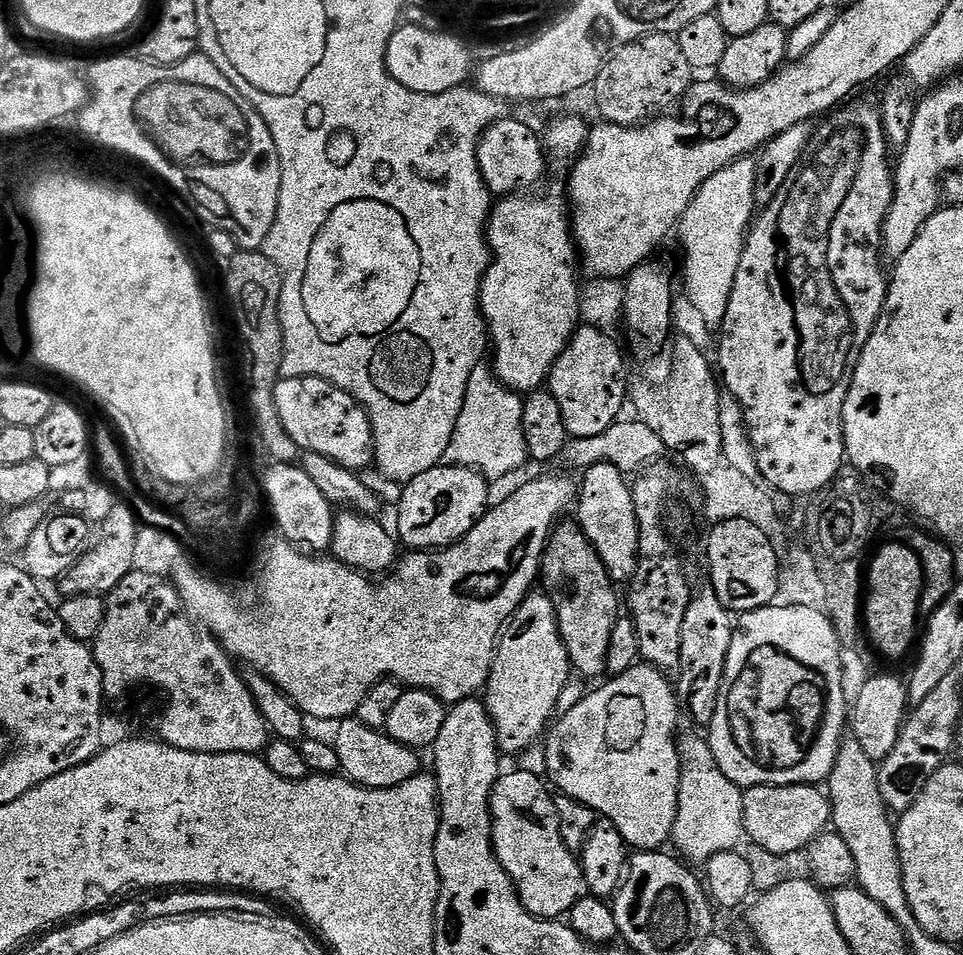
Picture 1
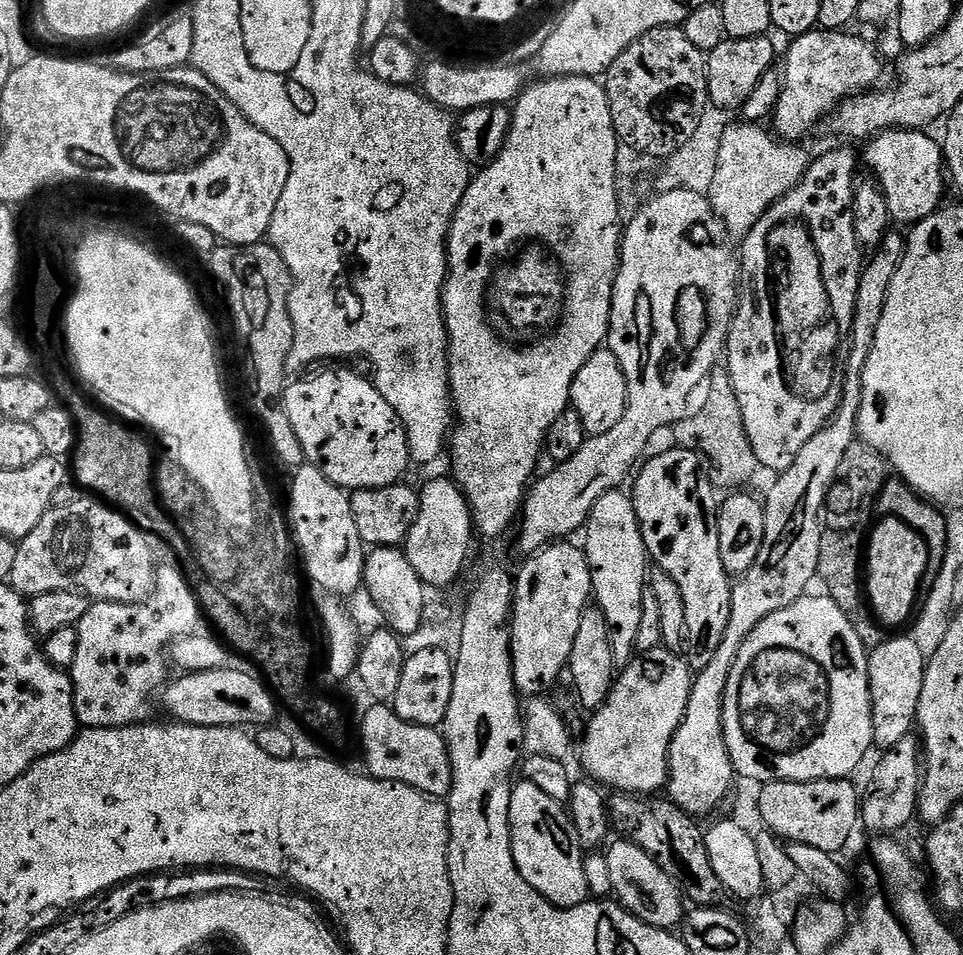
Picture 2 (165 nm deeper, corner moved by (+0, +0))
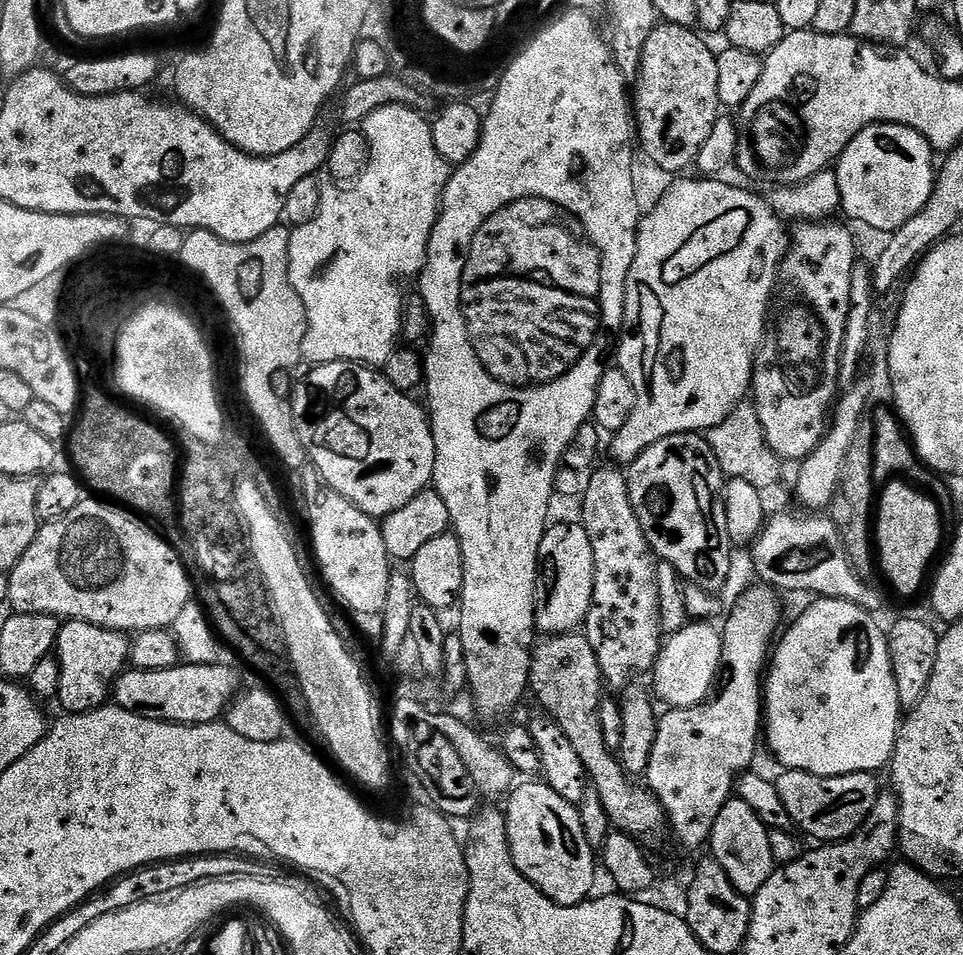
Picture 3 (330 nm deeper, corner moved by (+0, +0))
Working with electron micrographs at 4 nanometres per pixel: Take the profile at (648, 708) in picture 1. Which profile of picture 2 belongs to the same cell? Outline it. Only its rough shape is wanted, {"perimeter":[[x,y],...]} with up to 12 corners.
{"perimeter":[[637,655],[591,714],[578,760],[620,794],[668,783],[693,669]]}

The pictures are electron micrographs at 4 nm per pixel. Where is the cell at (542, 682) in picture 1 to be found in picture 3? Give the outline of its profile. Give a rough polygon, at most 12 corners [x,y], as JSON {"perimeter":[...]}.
{"perimeter":[[583,523],[544,529],[536,626],[576,632],[594,594]]}

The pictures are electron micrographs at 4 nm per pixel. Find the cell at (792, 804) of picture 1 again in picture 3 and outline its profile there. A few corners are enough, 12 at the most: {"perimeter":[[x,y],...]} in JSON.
{"perimeter":[[784,770],[778,804],[816,842],[847,840],[876,804],[870,772]]}

